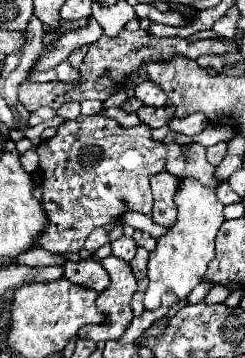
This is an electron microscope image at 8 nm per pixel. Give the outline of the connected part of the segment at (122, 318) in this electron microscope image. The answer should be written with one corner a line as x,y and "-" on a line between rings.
114,255
104,257
102,267
110,275
110,285
98,295
98,309
106,315
102,325
86,325
80,329
78,337
92,341
118,339
132,321
132,293
136,291
136,279
130,265

